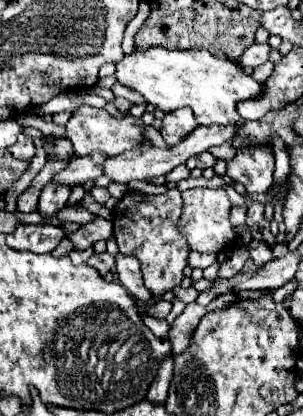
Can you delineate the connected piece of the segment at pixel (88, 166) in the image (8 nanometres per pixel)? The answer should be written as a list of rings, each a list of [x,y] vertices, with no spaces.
[[[92,153],[88,157],[74,157],[70,161],[68,169],[64,169],[64,173],[60,173],[54,181],[70,185],[70,187],[92,181],[104,173],[106,159],[108,159],[106,153]]]

